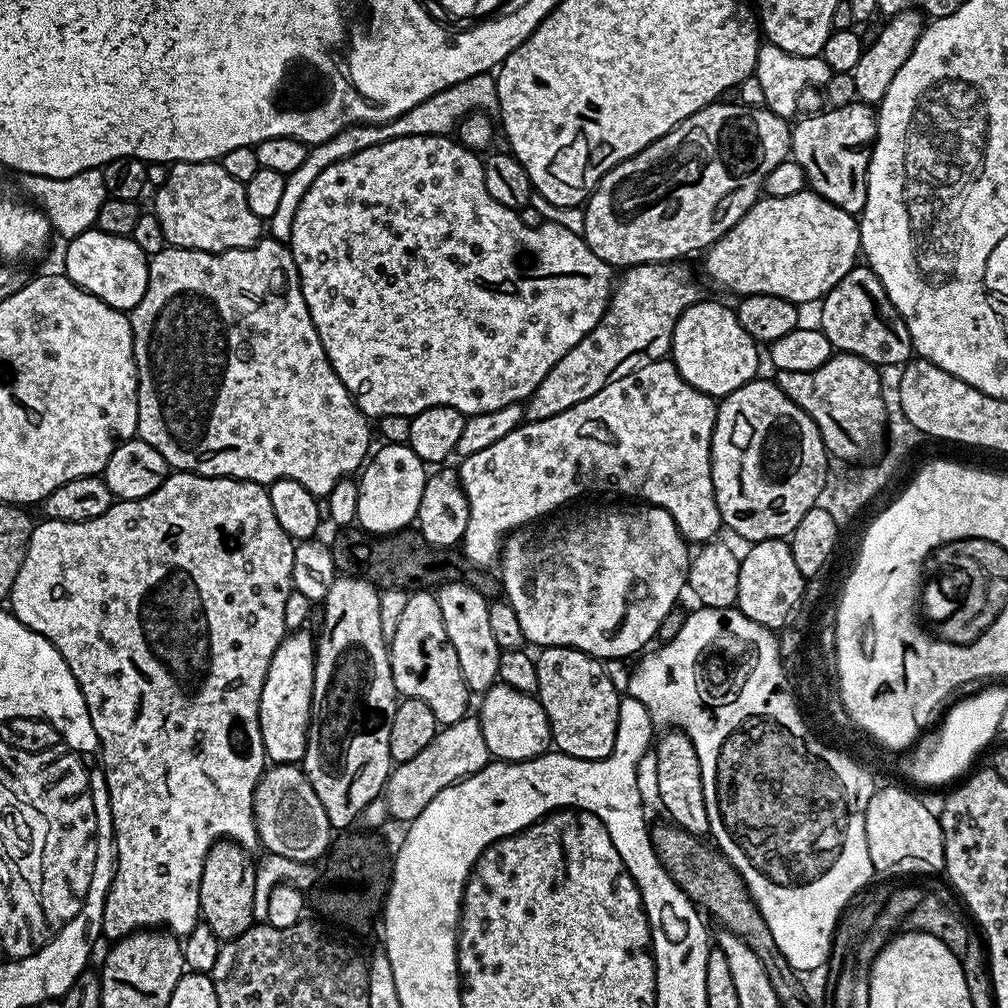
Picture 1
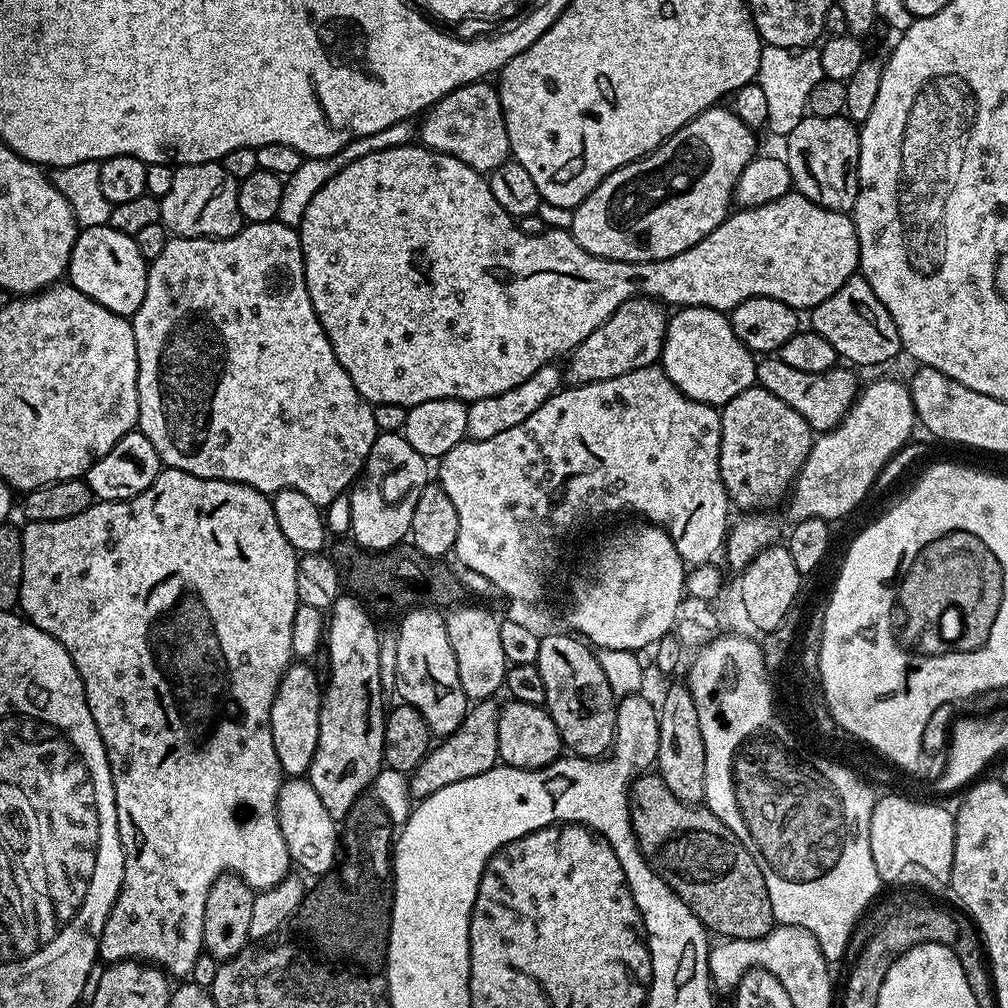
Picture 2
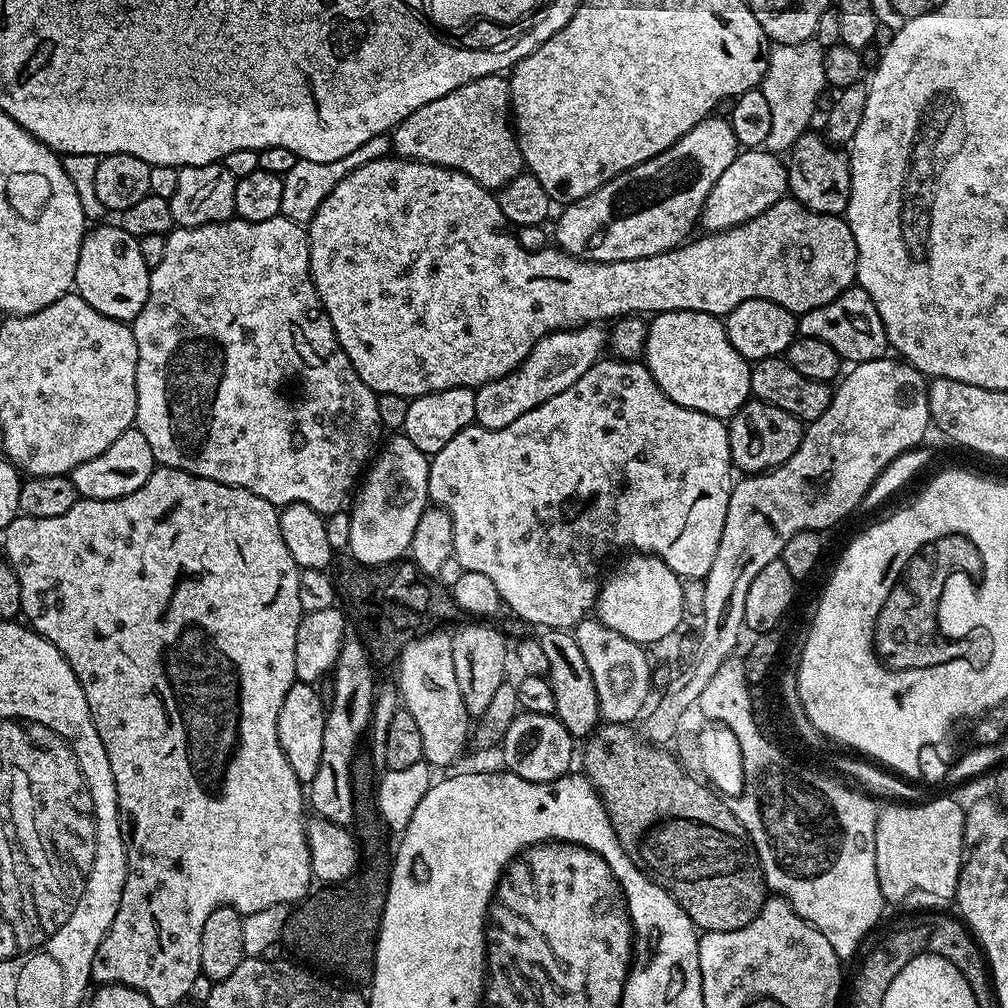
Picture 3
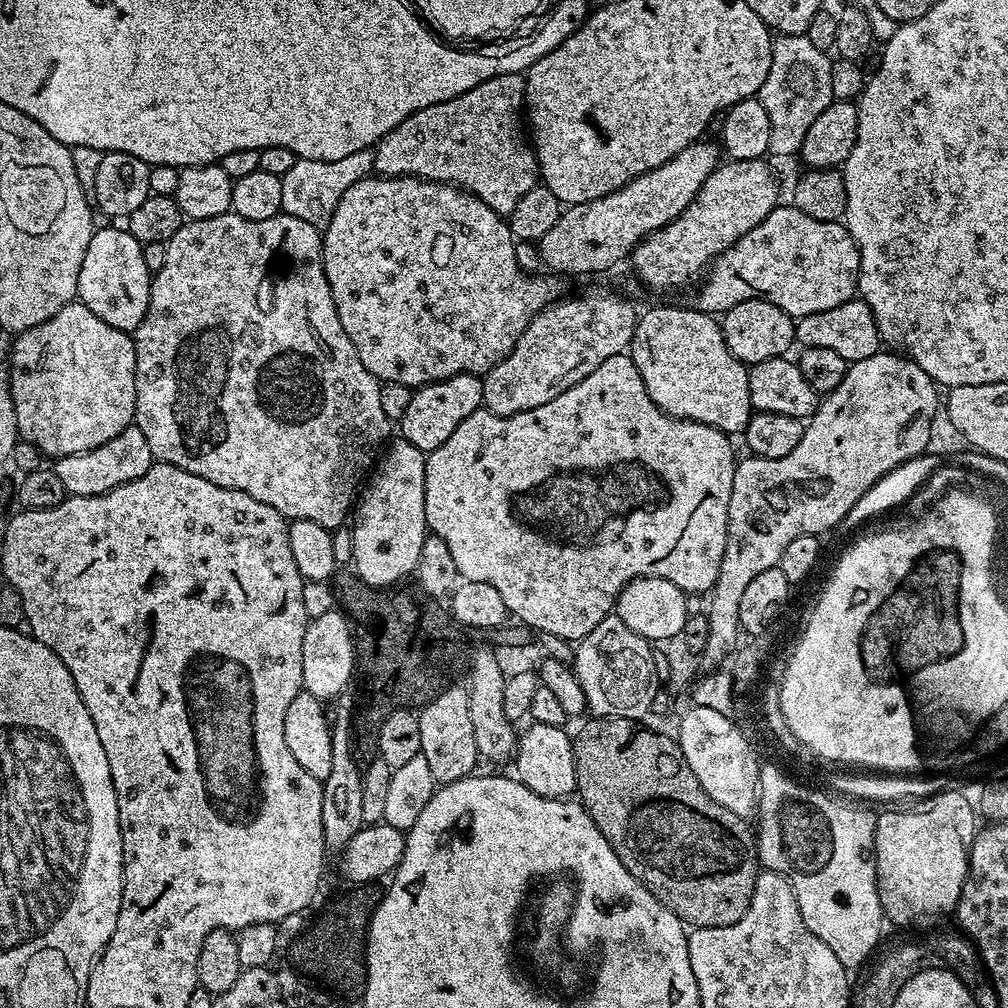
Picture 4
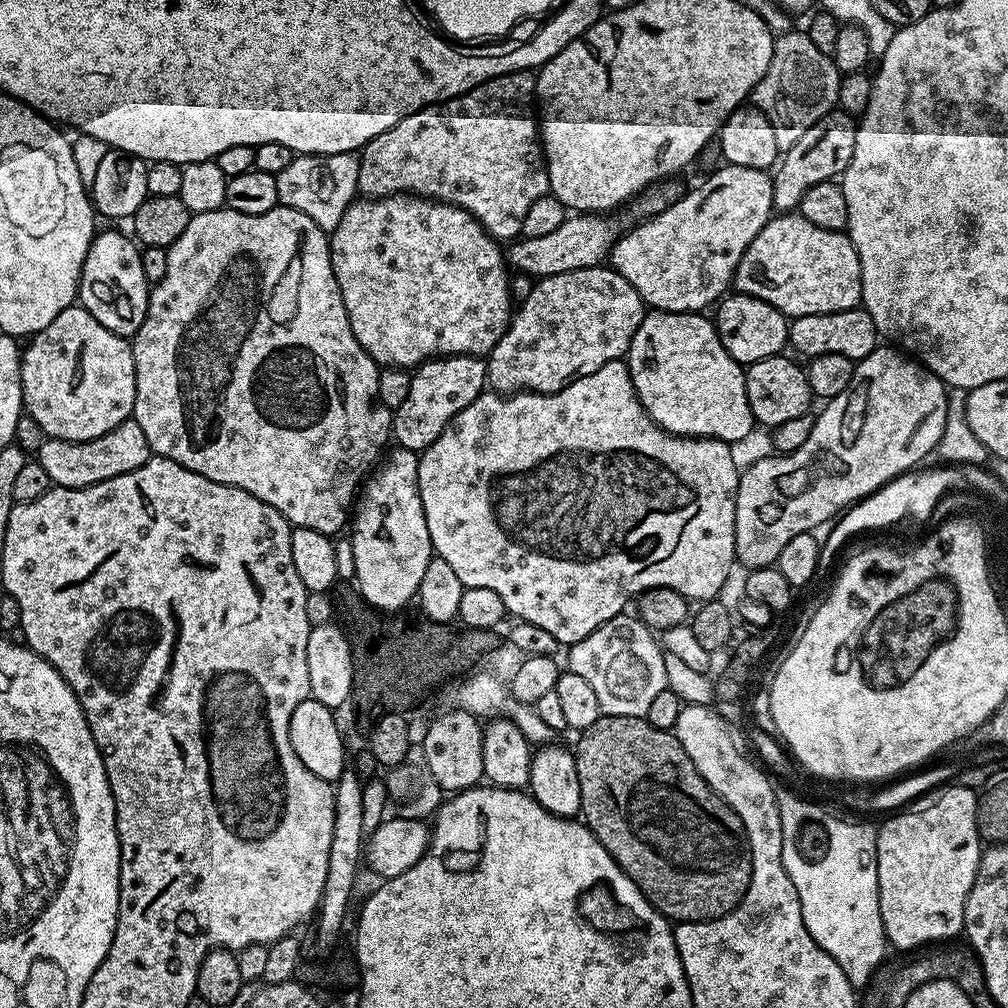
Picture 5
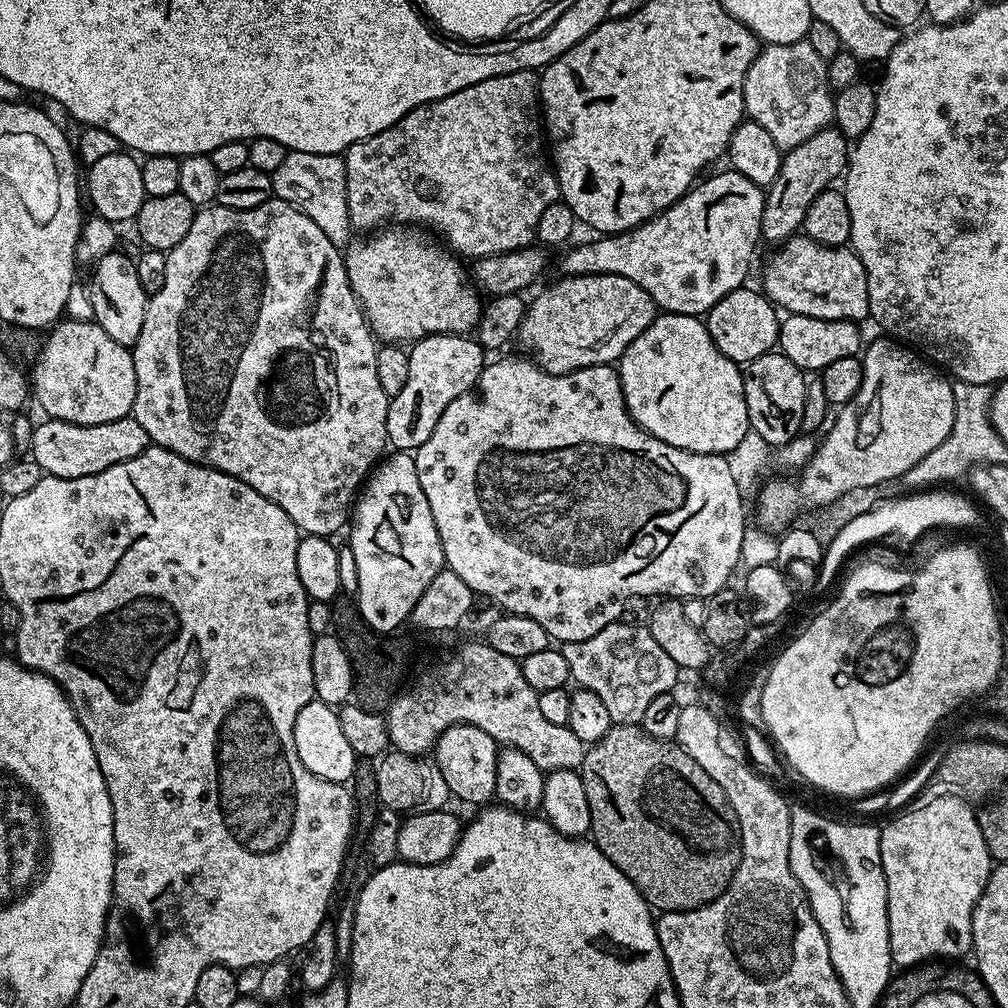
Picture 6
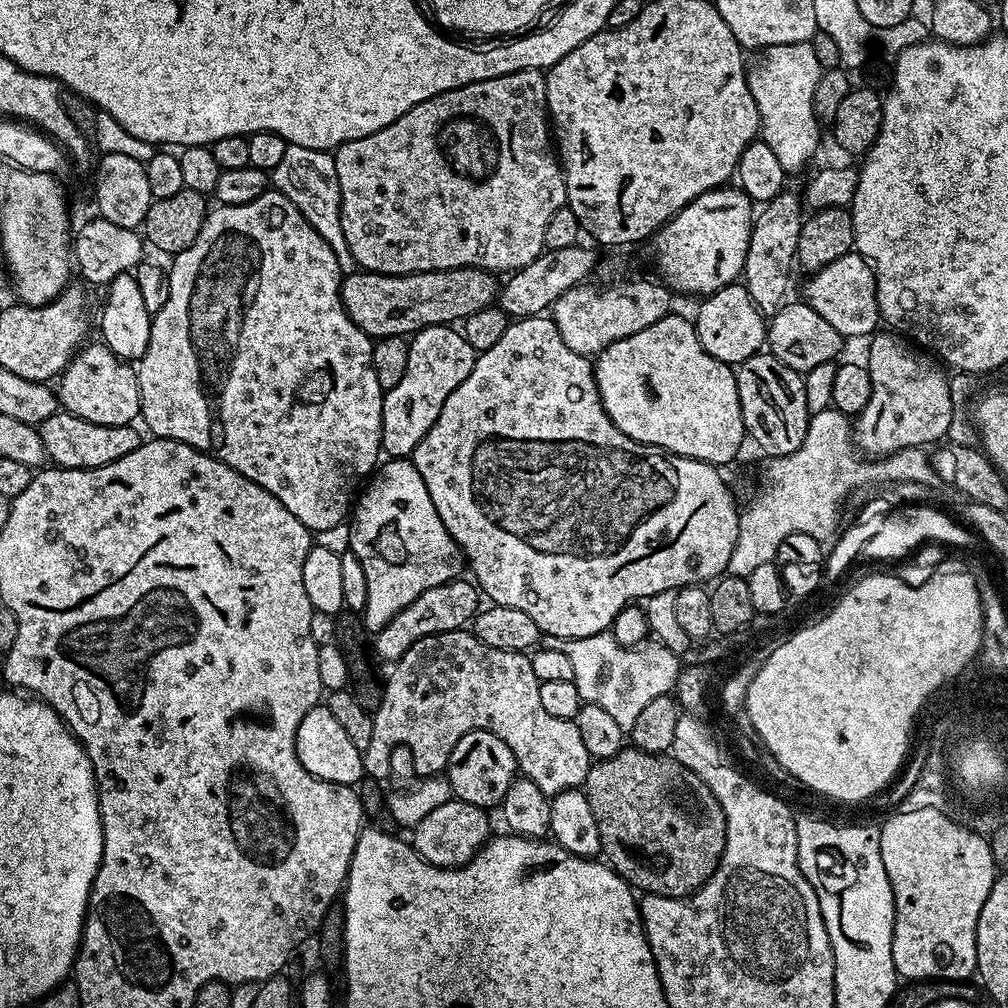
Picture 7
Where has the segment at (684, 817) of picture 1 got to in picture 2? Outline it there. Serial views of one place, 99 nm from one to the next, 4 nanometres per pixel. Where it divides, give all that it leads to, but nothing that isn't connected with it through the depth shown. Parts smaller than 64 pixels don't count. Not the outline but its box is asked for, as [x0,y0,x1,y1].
[654,681,705,805]

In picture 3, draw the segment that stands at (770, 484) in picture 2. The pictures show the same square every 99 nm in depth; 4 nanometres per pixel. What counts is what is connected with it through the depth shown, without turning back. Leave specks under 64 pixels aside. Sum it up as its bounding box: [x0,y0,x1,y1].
[728,398,805,474]

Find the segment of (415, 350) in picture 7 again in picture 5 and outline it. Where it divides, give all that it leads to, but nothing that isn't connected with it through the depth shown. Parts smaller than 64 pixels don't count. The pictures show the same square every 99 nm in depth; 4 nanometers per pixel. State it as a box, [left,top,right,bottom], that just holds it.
[391,356,487,454]

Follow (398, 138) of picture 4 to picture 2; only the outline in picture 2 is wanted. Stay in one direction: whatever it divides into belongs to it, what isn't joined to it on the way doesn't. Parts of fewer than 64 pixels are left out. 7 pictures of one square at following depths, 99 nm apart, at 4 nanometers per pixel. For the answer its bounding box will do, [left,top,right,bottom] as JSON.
[418,82,512,174]

